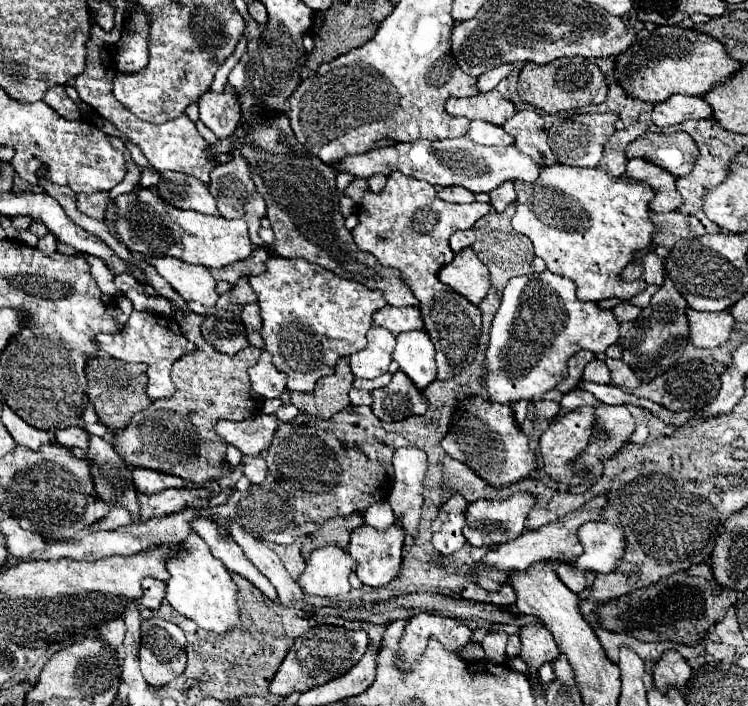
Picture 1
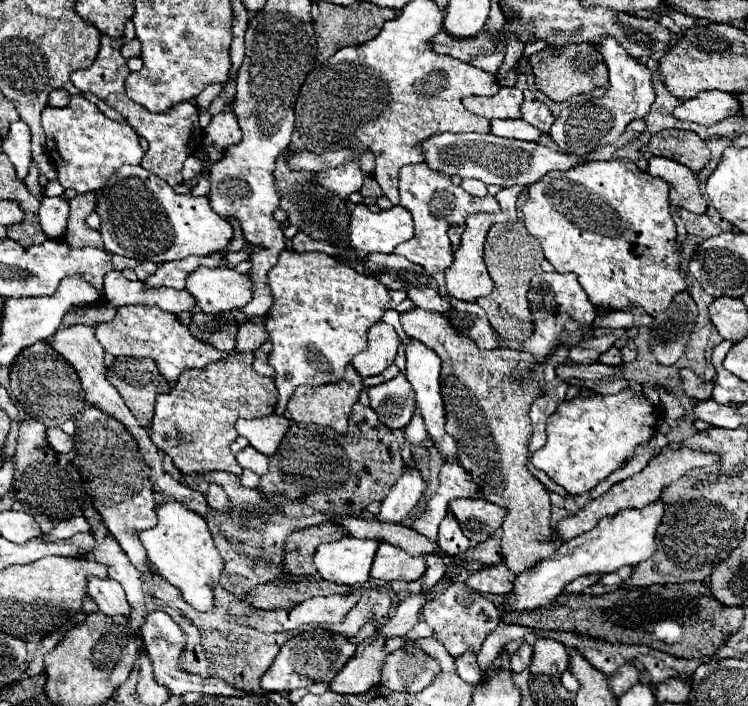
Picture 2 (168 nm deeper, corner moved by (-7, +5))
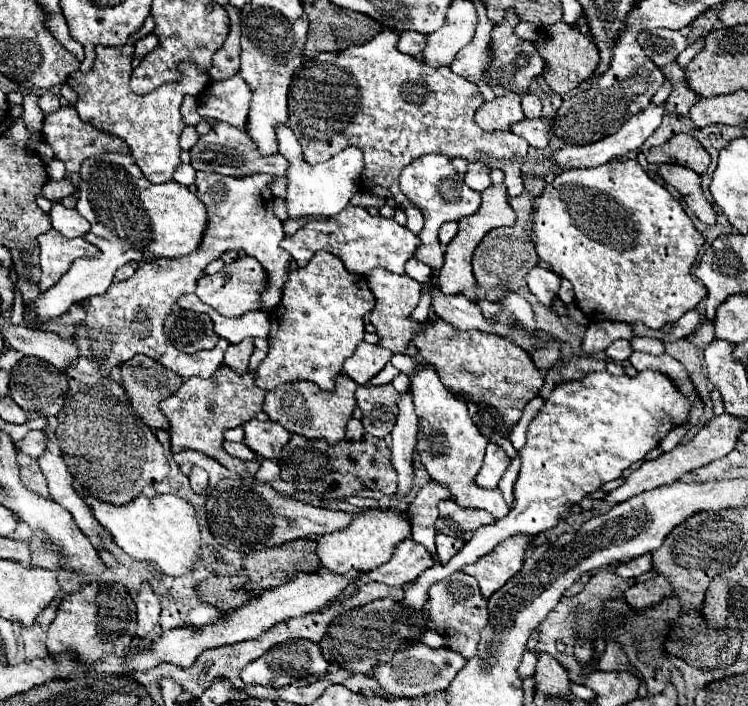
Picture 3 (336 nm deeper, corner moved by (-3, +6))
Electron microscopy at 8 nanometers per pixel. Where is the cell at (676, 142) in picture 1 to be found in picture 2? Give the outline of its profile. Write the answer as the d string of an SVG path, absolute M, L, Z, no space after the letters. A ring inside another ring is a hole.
M666 129L656 135L652 135L650 143L642 147L644 159L650 159L654 155L668 157L674 161L680 161L694 173L700 173L708 161L710 161L710 151L704 141L692 131L678 131L678 129Z

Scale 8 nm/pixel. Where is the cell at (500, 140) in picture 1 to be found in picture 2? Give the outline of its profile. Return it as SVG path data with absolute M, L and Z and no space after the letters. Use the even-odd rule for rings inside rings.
M494 119L490 121L492 125L492 133L498 137L508 137L508 139L522 139L522 141L540 141L542 133L540 129L532 127L530 123L526 123L524 119Z

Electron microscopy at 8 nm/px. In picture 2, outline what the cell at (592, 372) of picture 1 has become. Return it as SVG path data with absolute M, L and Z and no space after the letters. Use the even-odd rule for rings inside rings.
M610 347L606 353L602 353L600 355L600 359L598 359L600 363L604 363L604 365L612 365L612 367L616 367L616 365L620 365L622 363L622 353L620 353L620 349L616 349L616 347Z

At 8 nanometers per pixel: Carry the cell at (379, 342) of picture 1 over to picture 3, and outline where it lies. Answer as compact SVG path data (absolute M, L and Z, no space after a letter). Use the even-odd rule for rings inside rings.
M360 342L354 356L350 356L344 362L344 372L356 382L356 384L368 384L372 376L376 376L392 358L392 352L382 348L380 344L368 344Z

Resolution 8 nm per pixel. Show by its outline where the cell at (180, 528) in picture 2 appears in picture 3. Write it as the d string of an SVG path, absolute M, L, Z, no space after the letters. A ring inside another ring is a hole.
M160 494L156 498L140 496L128 506L108 506L92 496L84 496L96 520L108 530L114 542L140 562L154 562L166 576L186 576L194 572L194 564L202 560L200 528L196 510L186 500L174 494Z

